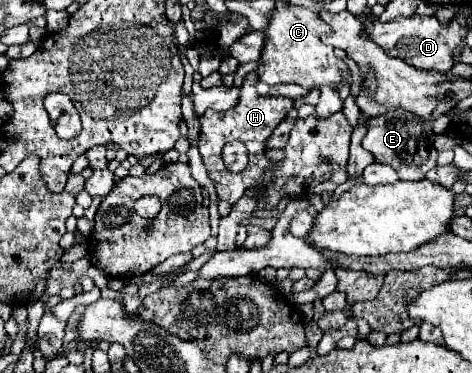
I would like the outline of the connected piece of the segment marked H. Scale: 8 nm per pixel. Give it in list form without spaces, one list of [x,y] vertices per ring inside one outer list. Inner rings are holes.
[[[249,72],[241,84],[241,98],[237,102],[237,106],[233,106],[233,110],[225,110],[225,112],[213,112],[209,110],[207,114],[203,114],[199,118],[201,122],[201,132],[199,132],[199,152],[203,156],[205,168],[211,176],[211,180],[215,182],[217,188],[217,196],[219,200],[227,200],[229,204],[235,204],[245,190],[249,188],[257,188],[261,186],[261,176],[265,170],[273,168],[273,162],[267,160],[263,156],[265,152],[265,140],[271,136],[271,132],[277,128],[277,124],[287,116],[287,112],[293,108],[293,100],[287,96],[259,96],[257,92],[257,74]],[[229,140],[241,140],[247,150],[249,150],[249,164],[241,174],[231,174],[225,164],[223,164],[223,156],[221,150]]]

